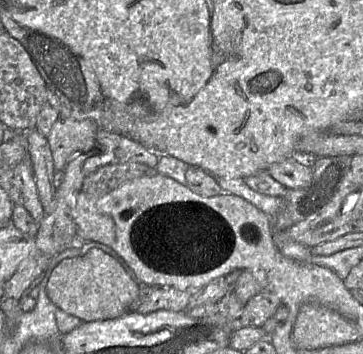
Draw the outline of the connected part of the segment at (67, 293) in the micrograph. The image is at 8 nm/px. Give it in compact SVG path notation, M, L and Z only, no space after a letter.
M90 249L83 256L66 258L51 271L46 285L50 300L60 309L83 322L118 318L128 312L140 294L135 282L122 265L100 249Z

